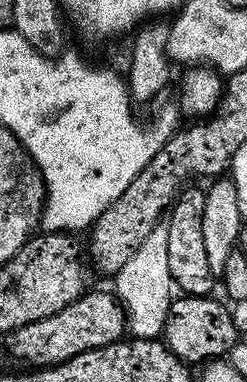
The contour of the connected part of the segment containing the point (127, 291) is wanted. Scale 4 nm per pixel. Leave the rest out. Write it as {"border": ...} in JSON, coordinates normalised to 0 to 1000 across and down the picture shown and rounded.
{"border":[[[648,576],[607,605],[607,615],[543,657],[534,675],[462,720],[470,751],[462,767],[514,822],[514,869],[534,882],[644,885],[680,840],[680,819],[704,785],[704,749],[688,720],[688,668],[672,660],[688,647],[688,605],[676,576]]]}

